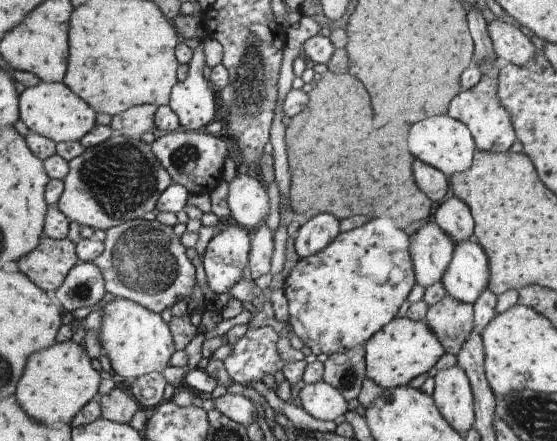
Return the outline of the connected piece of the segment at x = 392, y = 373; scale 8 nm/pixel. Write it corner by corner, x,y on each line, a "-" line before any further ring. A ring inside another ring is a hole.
395,317
379,329
366,342
366,376
382,389
394,389
407,385
415,376
429,372
446,350
428,324
411,320
409,317

